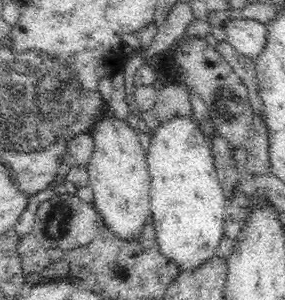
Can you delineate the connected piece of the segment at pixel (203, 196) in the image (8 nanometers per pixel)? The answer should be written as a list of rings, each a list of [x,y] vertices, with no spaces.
[[[176,117],[167,121],[164,121],[160,126],[157,126],[153,130],[153,135],[151,135],[151,143],[147,150],[147,163],[149,164],[149,175],[151,176],[151,187],[149,190],[150,193],[150,215],[153,219],[153,225],[155,229],[157,244],[160,250],[160,253],[167,259],[170,260],[173,264],[176,264],[179,271],[193,271],[198,267],[202,266],[202,264],[206,264],[208,260],[212,260],[216,258],[217,248],[219,246],[220,241],[224,237],[224,225],[226,222],[226,213],[227,213],[227,204],[228,200],[223,195],[222,187],[219,183],[219,178],[216,173],[216,167],[214,166],[212,160],[212,143],[210,143],[210,139],[208,136],[205,136],[200,128],[196,127],[194,124],[194,120],[190,119],[190,117]]]

